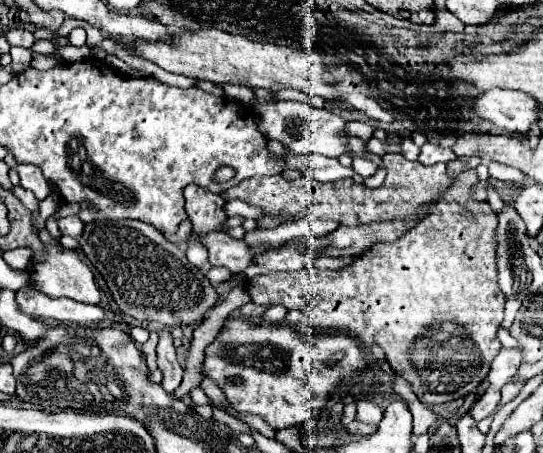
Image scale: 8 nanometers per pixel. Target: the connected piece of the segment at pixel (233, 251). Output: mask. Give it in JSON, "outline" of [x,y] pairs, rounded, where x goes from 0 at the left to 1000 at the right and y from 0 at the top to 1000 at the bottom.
{"outline":[[[385,512],[366,521],[366,530],[385,552],[385,578],[392,587],[422,592],[433,609],[444,605],[459,587],[459,574],[470,565],[470,556],[455,547],[451,530],[433,530],[414,512]]]}

